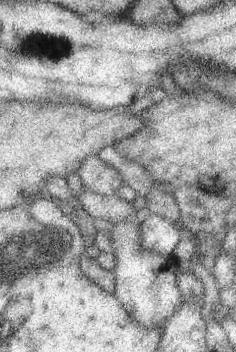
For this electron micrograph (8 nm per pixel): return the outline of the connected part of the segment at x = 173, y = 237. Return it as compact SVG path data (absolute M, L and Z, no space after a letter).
M153 213L140 225L142 246L169 258L184 235L185 231L178 222Z

